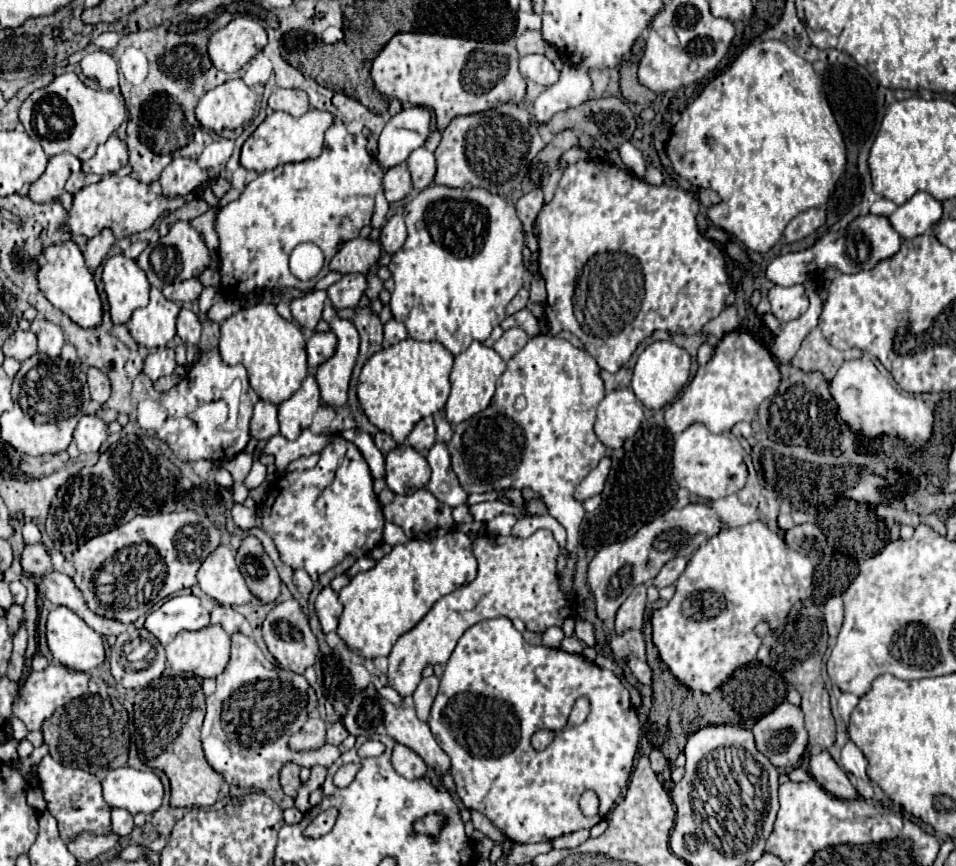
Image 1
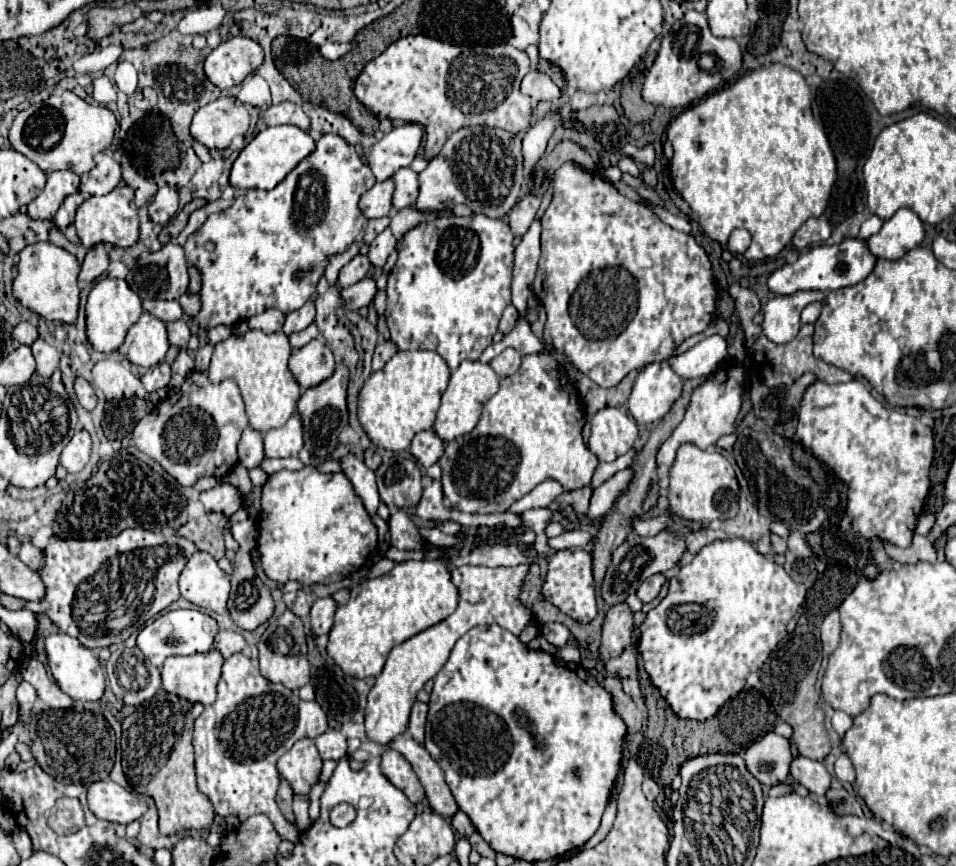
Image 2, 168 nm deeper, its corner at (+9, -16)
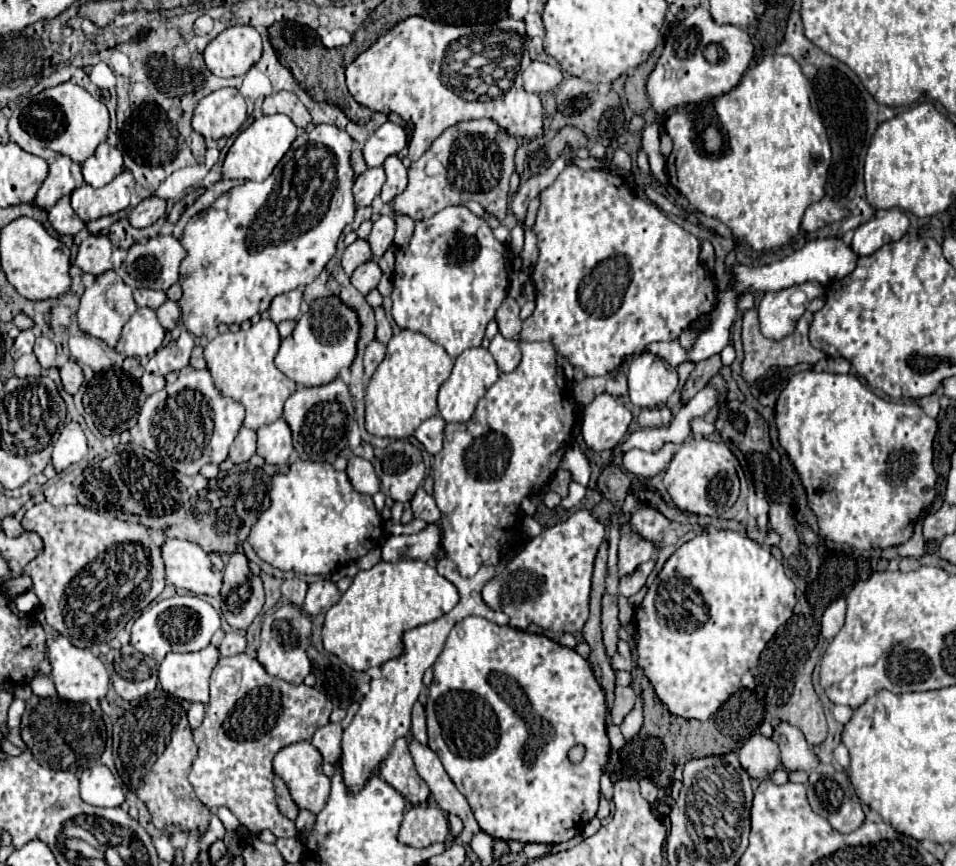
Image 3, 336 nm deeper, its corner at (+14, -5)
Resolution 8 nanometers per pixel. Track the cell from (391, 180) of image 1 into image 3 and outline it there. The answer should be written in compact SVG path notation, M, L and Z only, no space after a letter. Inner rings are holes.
M368 167L362 175L358 175L354 181L354 187L352 187L352 195L354 195L356 205L368 207L380 195L384 181L386 181L384 167Z

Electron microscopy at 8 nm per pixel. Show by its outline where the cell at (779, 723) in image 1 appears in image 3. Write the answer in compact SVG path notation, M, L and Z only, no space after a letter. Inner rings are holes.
M760 733L752 735L738 751L740 763L754 779L768 779L780 765L778 745Z

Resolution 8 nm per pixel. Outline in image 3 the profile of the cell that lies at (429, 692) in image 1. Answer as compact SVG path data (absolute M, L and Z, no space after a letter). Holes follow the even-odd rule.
M420 701L414 703L414 709L412 709L412 727L410 727L410 733L416 741L420 741L422 745L426 745L426 717L424 717L424 707Z

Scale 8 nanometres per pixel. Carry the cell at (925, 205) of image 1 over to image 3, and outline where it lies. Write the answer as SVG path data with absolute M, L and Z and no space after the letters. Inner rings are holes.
M894 207L888 209L886 213L882 211L856 229L852 239L852 249L856 255L870 255L878 251L882 245L902 239L908 227L910 219L902 209Z

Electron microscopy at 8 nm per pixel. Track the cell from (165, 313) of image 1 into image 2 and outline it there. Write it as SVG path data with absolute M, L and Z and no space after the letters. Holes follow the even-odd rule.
M143 312L139 322L129 328L127 338L119 348L119 352L127 356L131 364L151 368L165 358L167 348L169 342L165 324L159 318L151 316L149 312Z

